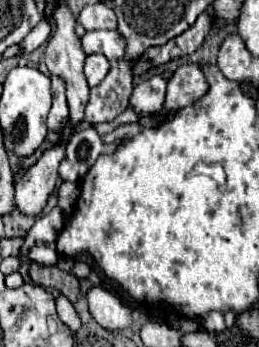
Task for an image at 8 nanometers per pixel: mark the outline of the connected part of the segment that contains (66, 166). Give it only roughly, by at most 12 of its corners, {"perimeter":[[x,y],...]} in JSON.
{"perimeter":[[93,128],[71,136],[61,180],[79,182],[103,142]]}

